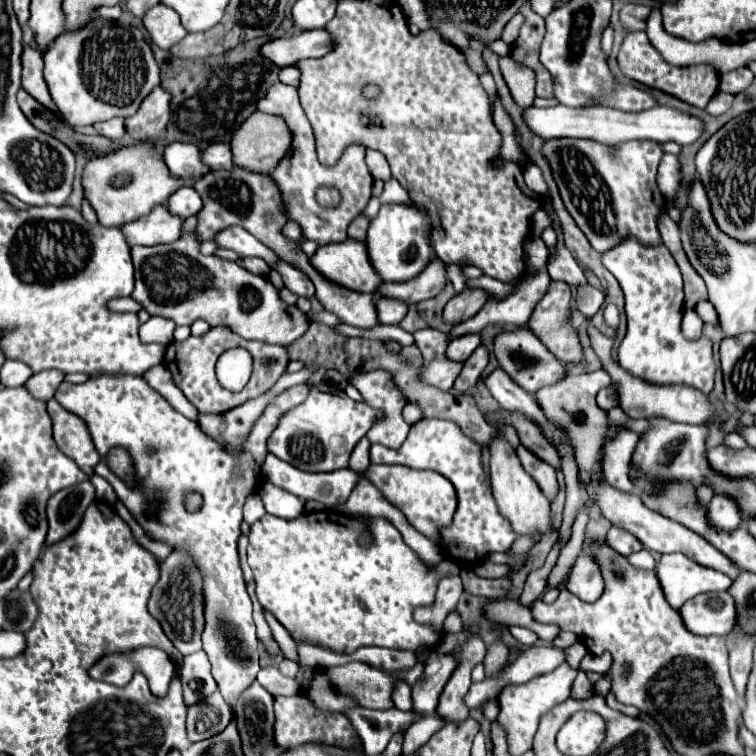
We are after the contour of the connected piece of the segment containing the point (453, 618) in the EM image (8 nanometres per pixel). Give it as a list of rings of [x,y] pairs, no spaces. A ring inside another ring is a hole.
[[[453,609],[449,615],[447,615],[444,624],[443,630],[445,633],[456,634],[463,630],[463,624],[461,616],[456,609]]]

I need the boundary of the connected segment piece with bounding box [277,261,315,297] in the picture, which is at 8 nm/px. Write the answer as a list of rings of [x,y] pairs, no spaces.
[[[279,261],[277,271],[281,273],[283,283],[285,283],[285,287],[287,287],[289,291],[293,291],[293,293],[297,293],[297,295],[303,295],[303,297],[313,297],[313,295],[315,295],[315,287],[313,287],[311,279],[309,279],[303,271],[291,267],[291,265],[285,263],[285,261]]]

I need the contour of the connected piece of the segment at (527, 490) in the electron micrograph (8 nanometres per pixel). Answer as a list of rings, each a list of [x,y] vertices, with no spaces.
[[[497,435],[491,445],[491,487],[493,487],[493,495],[495,501],[499,505],[499,511],[503,513],[503,517],[507,517],[513,525],[513,529],[519,535],[547,535],[549,531],[553,531],[551,527],[551,517],[549,517],[549,499],[539,491],[539,485],[535,483],[535,479],[531,479],[531,475],[527,475],[527,471],[523,471],[523,465],[519,463],[515,449],[505,441],[503,435]]]

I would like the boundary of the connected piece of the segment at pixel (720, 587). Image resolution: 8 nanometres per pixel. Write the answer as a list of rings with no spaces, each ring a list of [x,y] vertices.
[[[683,553],[663,555],[655,571],[661,581],[663,593],[673,609],[679,609],[687,599],[699,593],[727,591],[733,583],[729,575],[723,575],[721,571],[709,567],[701,567]]]

